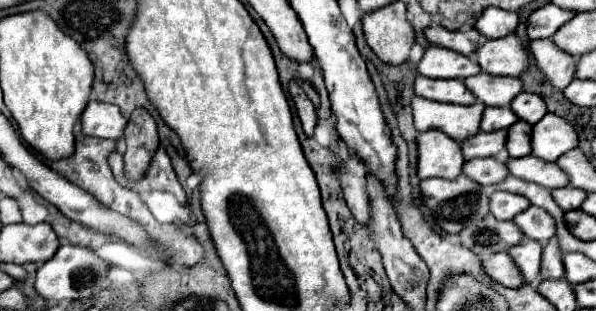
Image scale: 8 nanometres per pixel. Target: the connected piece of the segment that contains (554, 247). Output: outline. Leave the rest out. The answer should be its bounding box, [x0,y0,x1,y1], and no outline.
[541,238,563,280]

